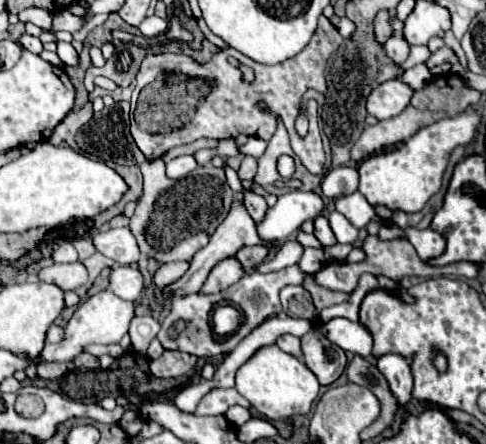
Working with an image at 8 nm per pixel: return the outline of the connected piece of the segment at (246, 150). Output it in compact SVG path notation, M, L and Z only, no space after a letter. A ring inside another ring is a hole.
M252 136L244 146L238 146L238 152L240 154L250 154L254 158L260 158L262 156L262 140L256 138L256 136Z

